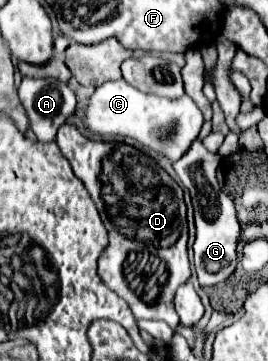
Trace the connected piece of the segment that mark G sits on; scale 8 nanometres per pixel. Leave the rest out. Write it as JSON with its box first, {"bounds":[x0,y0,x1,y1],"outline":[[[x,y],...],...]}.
{"bounds":[173,139,241,287],"outline":[[[195,139],[189,151],[177,163],[173,163],[173,169],[177,173],[177,183],[189,191],[193,203],[195,229],[197,229],[193,251],[195,251],[195,271],[201,287],[217,285],[225,281],[233,273],[237,263],[237,241],[239,241],[241,225],[235,217],[235,205],[231,197],[221,189],[217,181],[219,161],[221,161],[219,155],[209,153],[203,147],[203,143]]]}

